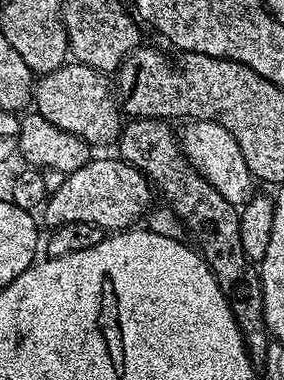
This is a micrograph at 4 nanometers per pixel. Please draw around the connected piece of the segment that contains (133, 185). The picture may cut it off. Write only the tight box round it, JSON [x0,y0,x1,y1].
[43,157,151,232]

